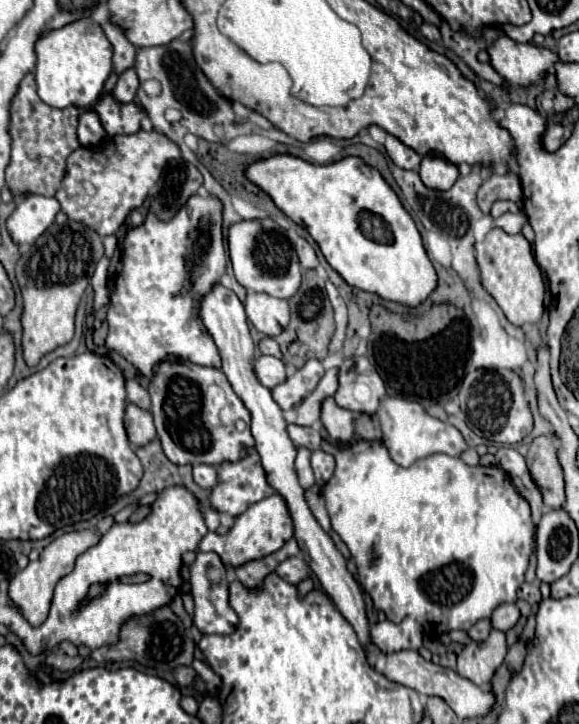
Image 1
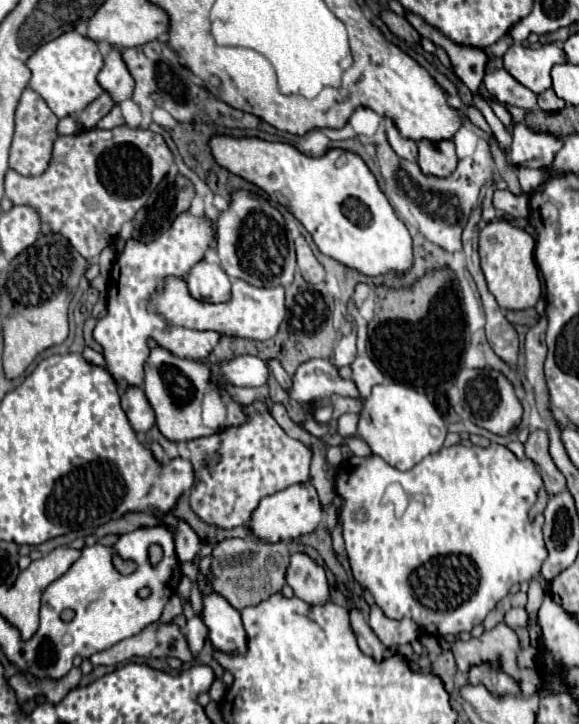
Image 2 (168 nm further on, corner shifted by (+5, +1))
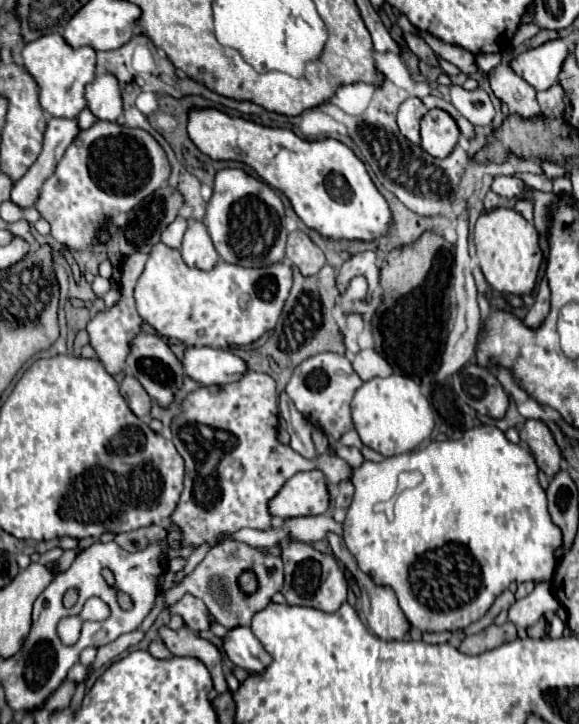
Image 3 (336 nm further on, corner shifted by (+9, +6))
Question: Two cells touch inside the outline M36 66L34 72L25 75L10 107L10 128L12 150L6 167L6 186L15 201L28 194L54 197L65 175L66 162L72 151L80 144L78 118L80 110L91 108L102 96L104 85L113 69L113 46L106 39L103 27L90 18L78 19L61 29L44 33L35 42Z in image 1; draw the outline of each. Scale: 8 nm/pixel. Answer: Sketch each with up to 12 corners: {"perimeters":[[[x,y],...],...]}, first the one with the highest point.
{"perimeters":[[[78,19],[35,42],[38,95],[91,108],[113,69],[103,27]],[[34,72],[10,107],[6,186],[54,197],[80,144],[78,107],[40,99]]]}

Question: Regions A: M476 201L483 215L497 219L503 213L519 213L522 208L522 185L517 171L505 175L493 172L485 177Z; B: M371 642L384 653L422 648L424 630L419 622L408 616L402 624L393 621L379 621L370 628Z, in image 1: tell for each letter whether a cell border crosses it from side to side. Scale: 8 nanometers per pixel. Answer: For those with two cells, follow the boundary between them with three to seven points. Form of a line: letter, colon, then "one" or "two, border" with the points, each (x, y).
A: two, border (520, 207), (512, 200), (499, 199), (491, 206), (490, 214)
B: one

